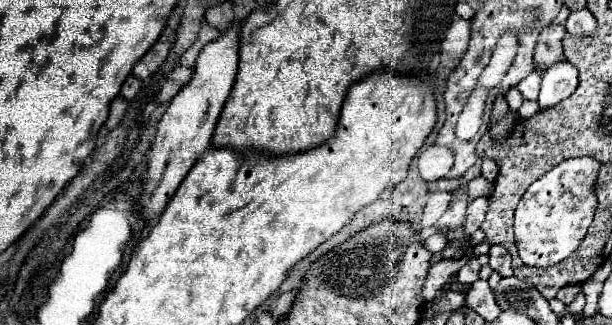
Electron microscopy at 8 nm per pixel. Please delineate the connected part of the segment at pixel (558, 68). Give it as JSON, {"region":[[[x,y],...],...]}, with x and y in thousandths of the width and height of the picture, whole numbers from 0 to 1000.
{"region":[[[928,185],[905,191],[886,234],[886,271],[882,271],[882,332],[899,332],[922,302],[928,302],[944,265],[944,215]]]}

